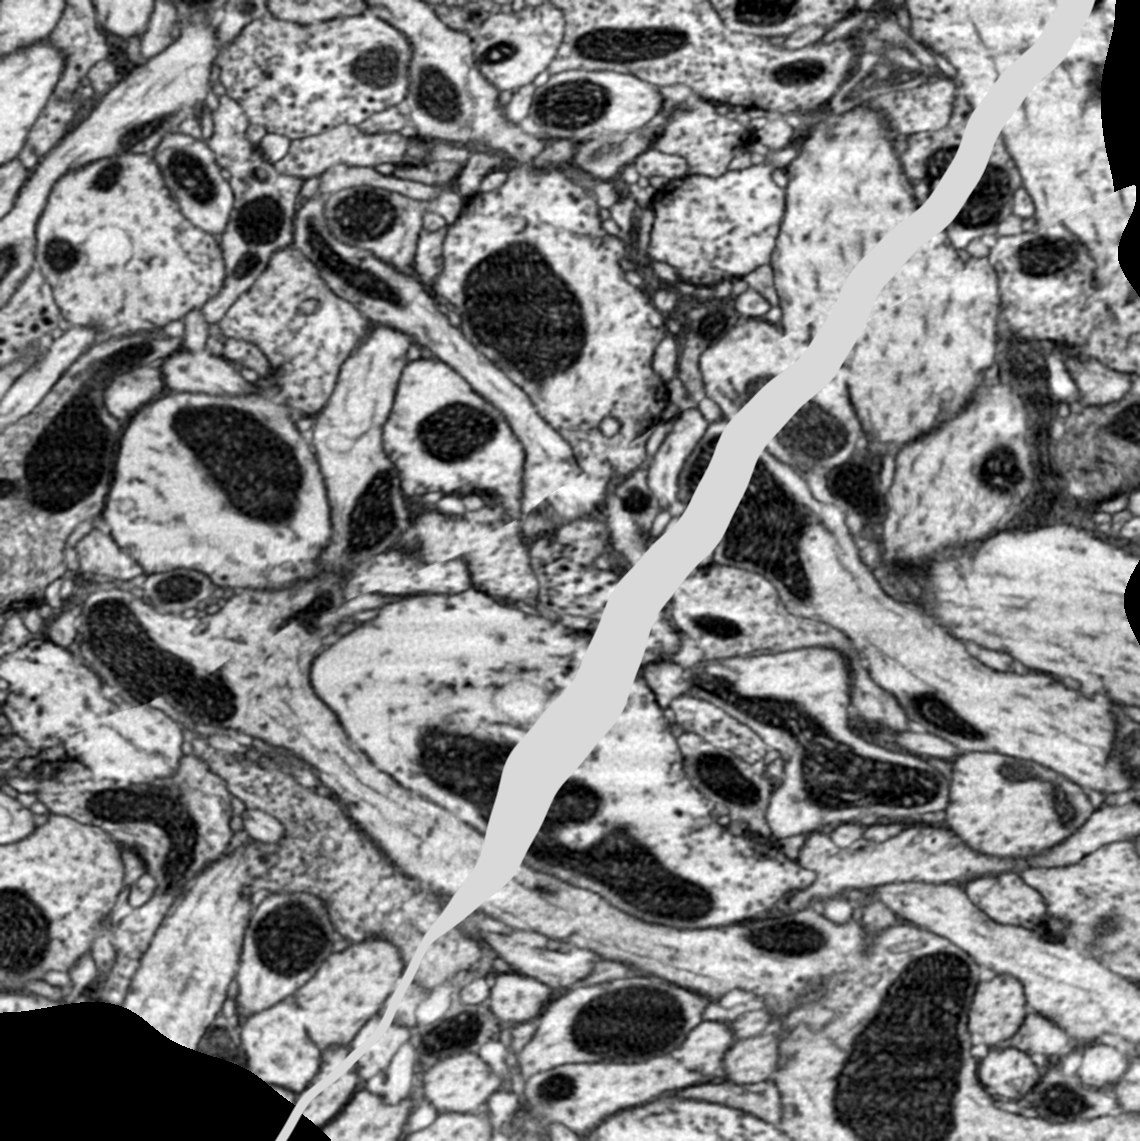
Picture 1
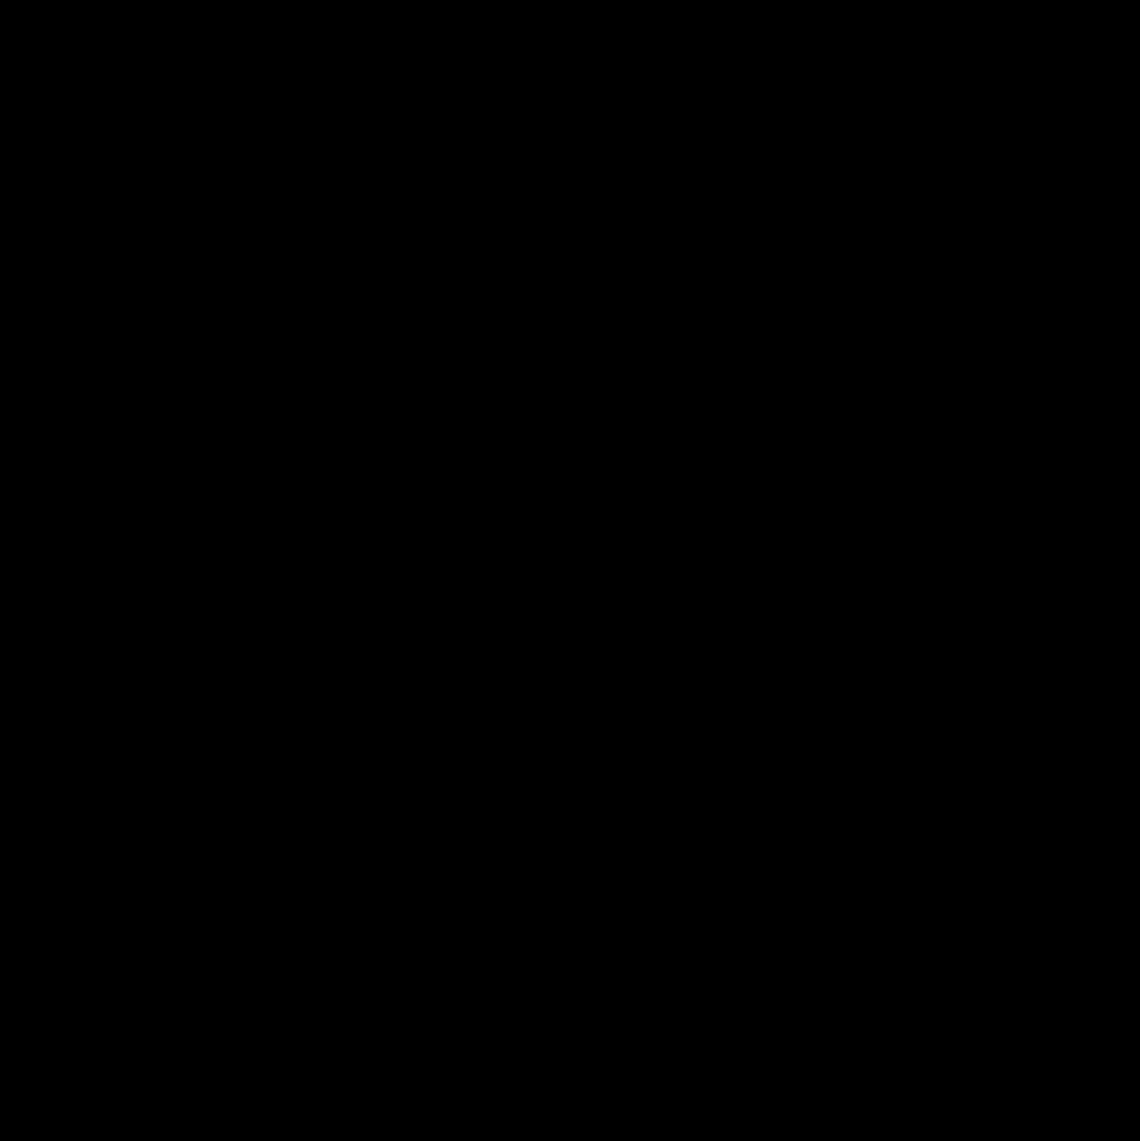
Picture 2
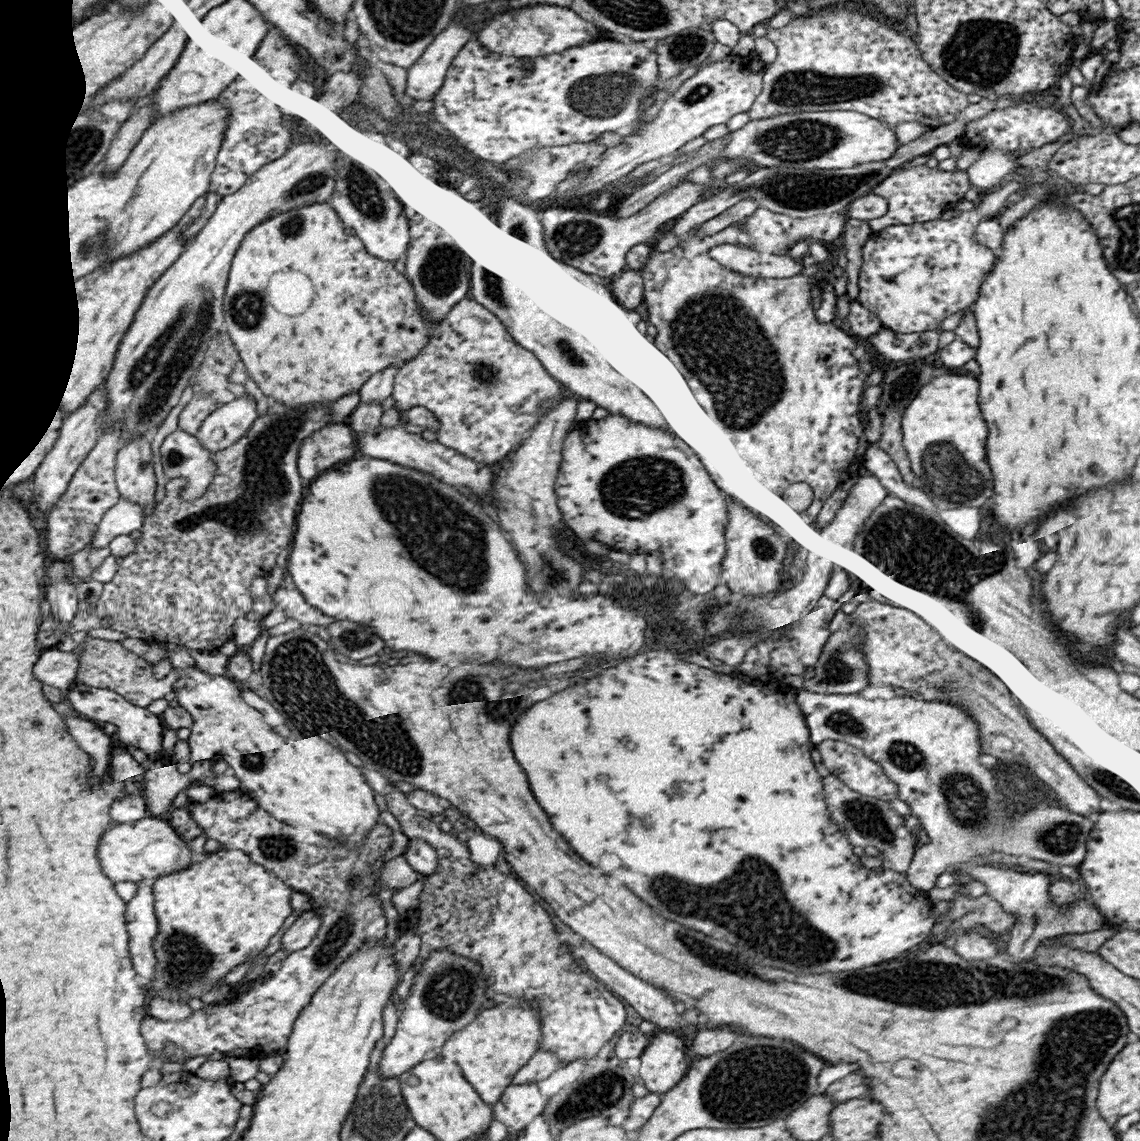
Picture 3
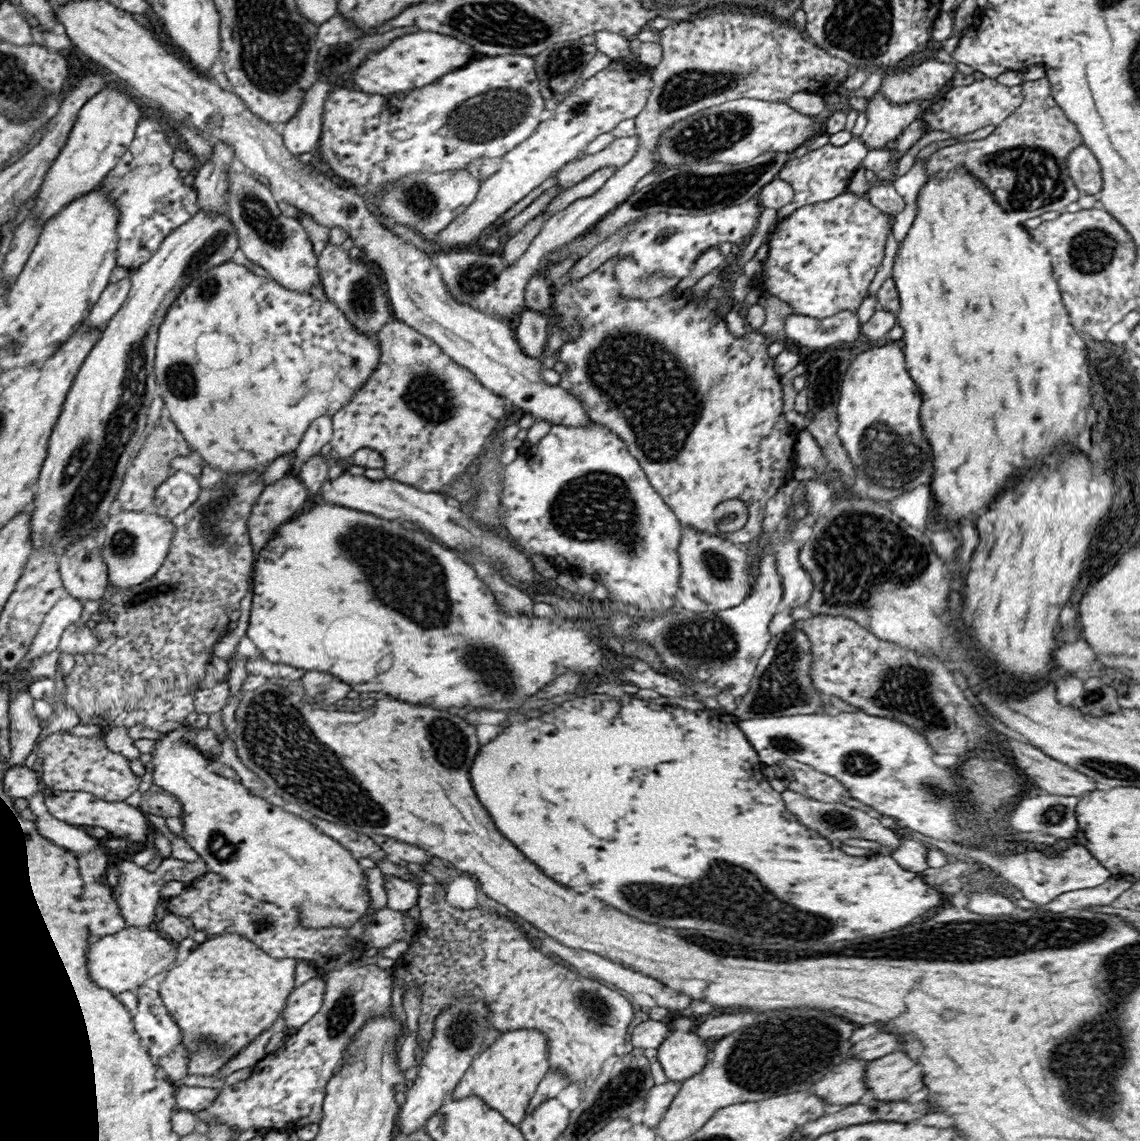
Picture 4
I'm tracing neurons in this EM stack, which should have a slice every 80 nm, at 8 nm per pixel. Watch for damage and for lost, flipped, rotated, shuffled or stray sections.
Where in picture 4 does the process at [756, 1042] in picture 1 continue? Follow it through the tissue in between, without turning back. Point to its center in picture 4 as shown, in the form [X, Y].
[892, 1078]

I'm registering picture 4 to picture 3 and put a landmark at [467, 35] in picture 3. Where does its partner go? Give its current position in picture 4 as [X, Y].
[336, 76]

